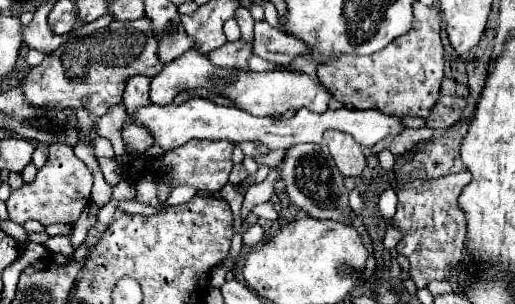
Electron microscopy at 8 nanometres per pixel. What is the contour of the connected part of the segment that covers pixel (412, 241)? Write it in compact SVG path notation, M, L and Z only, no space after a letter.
M468 171L430 181L410 181L396 189L398 209L392 223L404 233L396 253L410 261L410 277L414 279L416 287L426 287L430 281L448 281L454 267L462 259L466 227L456 199L466 183Z

